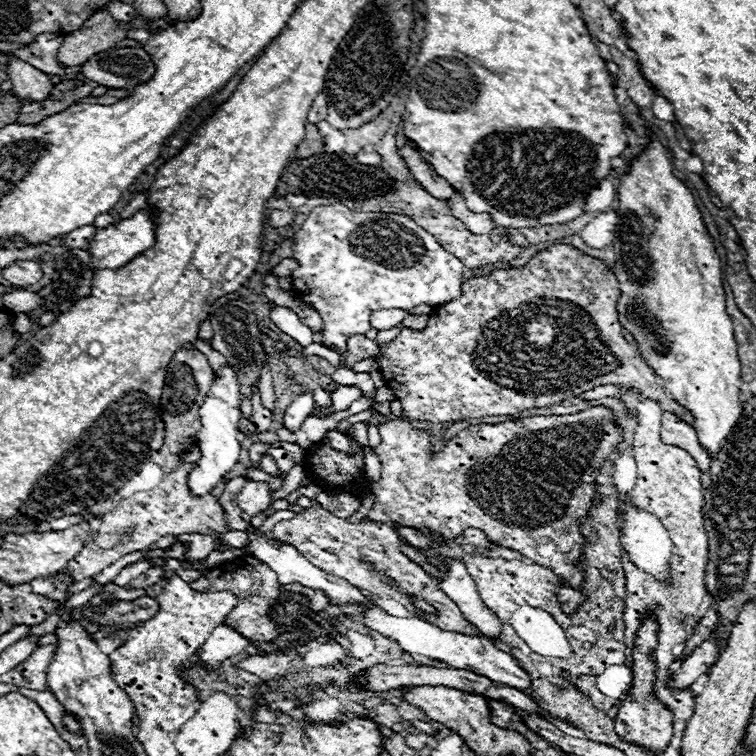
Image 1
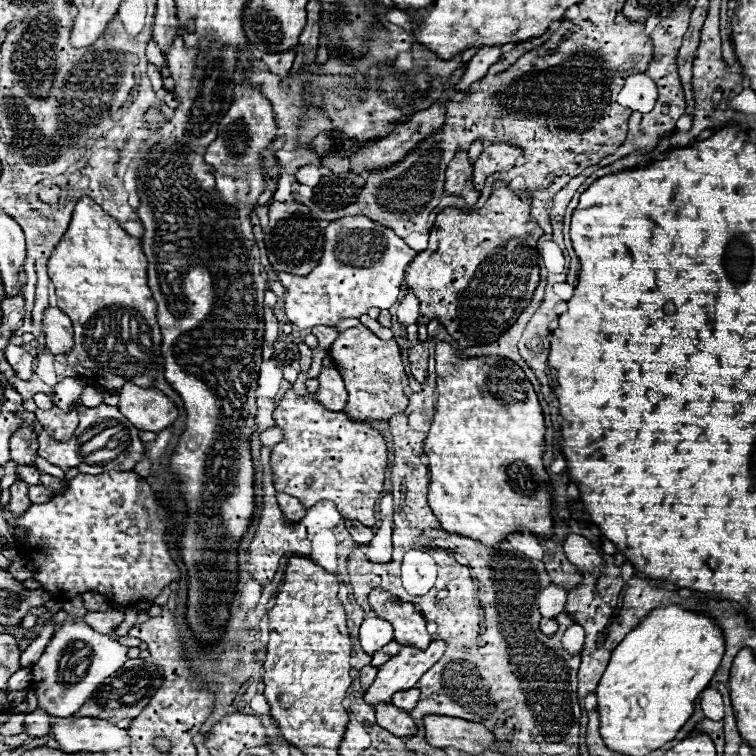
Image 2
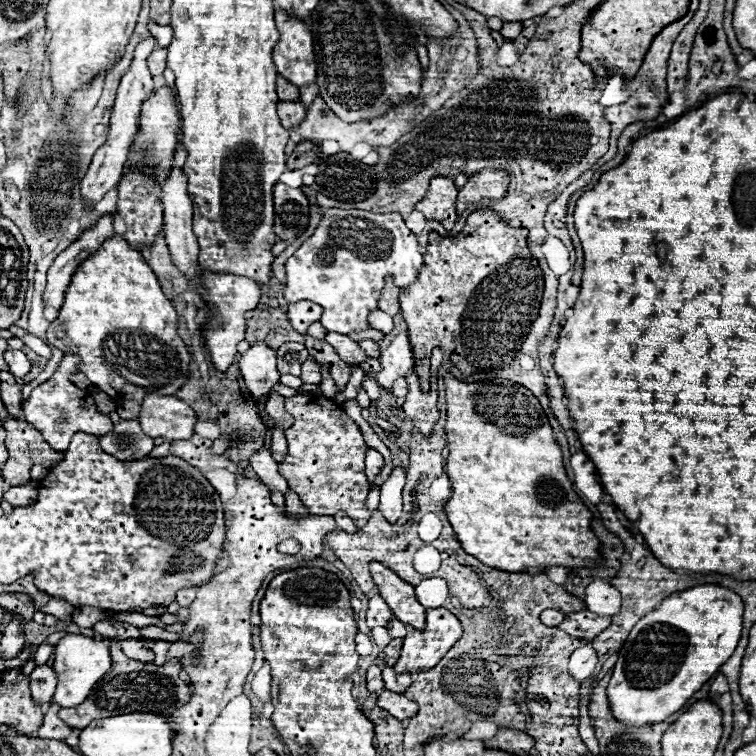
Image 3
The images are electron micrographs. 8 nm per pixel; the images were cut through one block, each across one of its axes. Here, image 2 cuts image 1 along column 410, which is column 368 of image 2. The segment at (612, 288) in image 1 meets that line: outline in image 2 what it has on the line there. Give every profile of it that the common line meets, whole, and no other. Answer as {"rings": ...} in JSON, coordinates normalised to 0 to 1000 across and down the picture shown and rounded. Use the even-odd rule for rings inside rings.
{"rings":[[[460,434],[447,442],[437,458],[442,487],[452,495],[460,516],[460,532],[455,545],[471,558],[481,556],[516,556],[534,545],[540,537],[540,497],[529,474],[524,450],[503,450],[487,434]]]}

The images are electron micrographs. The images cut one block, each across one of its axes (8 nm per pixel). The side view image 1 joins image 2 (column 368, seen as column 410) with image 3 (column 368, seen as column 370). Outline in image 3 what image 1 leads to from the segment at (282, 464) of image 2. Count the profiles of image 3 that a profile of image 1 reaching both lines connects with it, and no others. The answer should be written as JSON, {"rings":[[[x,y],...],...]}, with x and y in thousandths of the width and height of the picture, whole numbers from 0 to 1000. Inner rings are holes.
{"rings":[[[405,519],[381,526],[378,542],[389,550],[389,561],[381,569],[376,569],[381,582],[381,601],[370,614],[370,627],[376,630],[376,635],[381,635],[381,646],[397,656],[402,672],[413,683],[442,683],[447,675],[455,675],[463,685],[484,690],[492,683],[492,677],[484,672],[489,640],[481,627],[481,603],[487,590],[476,574],[474,561],[458,550],[450,534],[444,534],[437,526],[429,526],[421,519]]]}

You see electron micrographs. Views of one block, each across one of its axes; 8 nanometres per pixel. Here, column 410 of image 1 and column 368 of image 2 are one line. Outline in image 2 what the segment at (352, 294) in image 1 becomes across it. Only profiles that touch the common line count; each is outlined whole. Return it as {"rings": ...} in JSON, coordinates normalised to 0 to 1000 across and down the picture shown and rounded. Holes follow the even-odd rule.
{"rings":[[[460,286],[431,302],[429,339],[407,365],[389,365],[378,386],[378,415],[392,434],[442,431],[455,421],[476,421],[487,407],[513,410],[529,389],[529,376],[550,333],[516,302],[484,286]]]}

